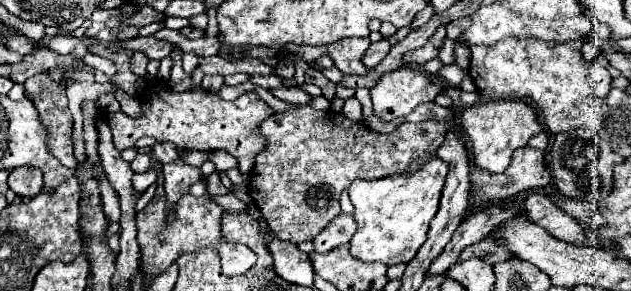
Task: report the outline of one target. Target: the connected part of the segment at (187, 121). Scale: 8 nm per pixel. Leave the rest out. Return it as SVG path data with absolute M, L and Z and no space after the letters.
M155 81L151 83L147 99L143 99L143 113L145 119L131 119L123 111L109 115L109 127L119 151L133 147L141 137L149 135L157 143L173 143L179 151L223 149L237 159L241 173L249 173L255 163L255 155L263 149L263 139L251 137L251 133L263 121L263 117L269 117L275 111L255 91L249 91L235 101L223 101L215 93L207 91L175 93L165 83Z

